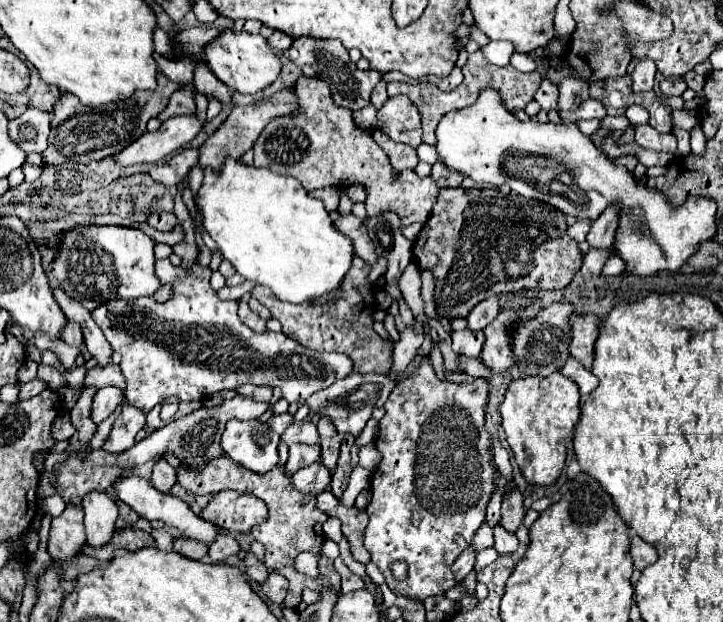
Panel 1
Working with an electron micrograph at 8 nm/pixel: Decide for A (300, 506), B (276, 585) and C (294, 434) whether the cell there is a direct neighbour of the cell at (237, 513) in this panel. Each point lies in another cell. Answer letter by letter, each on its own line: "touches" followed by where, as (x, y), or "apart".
A: touches (247, 494)
B: apart
C: apart

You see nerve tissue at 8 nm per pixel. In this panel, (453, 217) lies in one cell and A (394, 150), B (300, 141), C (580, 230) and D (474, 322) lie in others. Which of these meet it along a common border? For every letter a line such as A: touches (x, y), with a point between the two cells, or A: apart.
A: apart
B: touches (433, 206)
C: touches (571, 236)
D: touches (481, 301)

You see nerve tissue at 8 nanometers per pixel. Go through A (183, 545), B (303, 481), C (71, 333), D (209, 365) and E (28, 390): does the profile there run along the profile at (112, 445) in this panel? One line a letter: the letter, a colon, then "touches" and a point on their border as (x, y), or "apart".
A: apart
B: apart
C: apart
D: touches (138, 407)
E: apart

